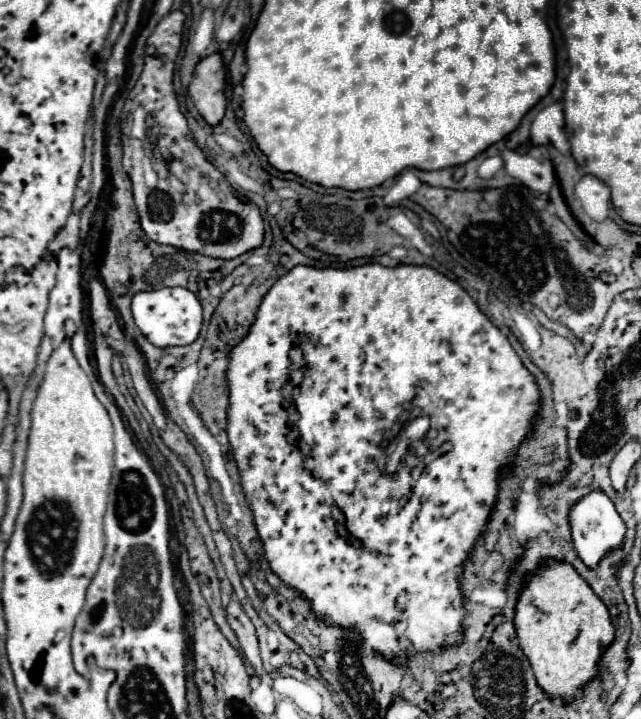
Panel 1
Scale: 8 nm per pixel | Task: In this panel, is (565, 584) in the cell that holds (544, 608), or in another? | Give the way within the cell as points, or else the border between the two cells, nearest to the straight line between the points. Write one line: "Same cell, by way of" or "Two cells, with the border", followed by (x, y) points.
Same cell, by way of (550, 594)

